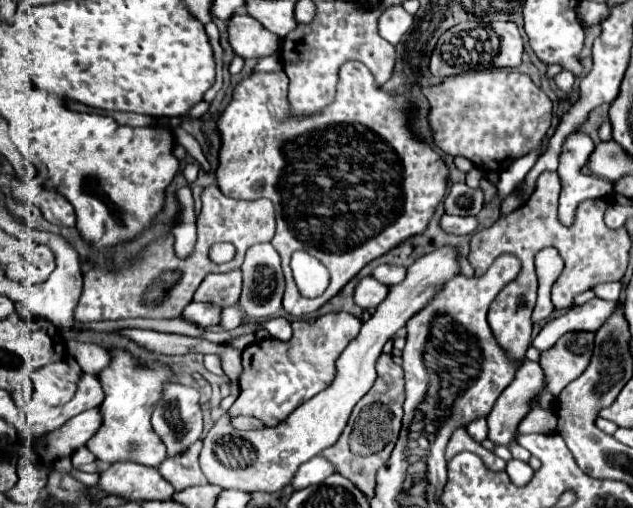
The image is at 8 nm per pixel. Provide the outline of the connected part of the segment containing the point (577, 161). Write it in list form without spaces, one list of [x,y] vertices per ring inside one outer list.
[[[573,131],[565,143],[563,143],[563,149],[561,149],[561,155],[559,155],[559,177],[561,177],[561,197],[559,197],[559,219],[565,223],[565,225],[571,225],[573,221],[573,213],[577,209],[579,203],[587,201],[587,199],[597,199],[597,197],[607,197],[613,193],[613,185],[605,179],[599,179],[599,177],[593,177],[593,175],[585,175],[581,169],[583,165],[587,163],[587,157],[591,155],[593,151],[593,141],[587,133],[583,131]]]

